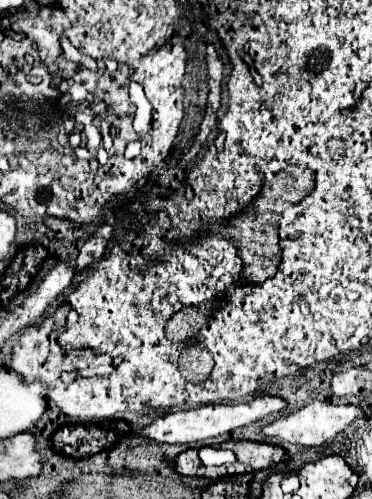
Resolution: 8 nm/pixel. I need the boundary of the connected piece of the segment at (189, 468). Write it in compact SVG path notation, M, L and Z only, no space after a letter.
M187 449L187 451L183 451L181 455L175 457L175 469L177 469L177 473L199 477L199 467L201 467L201 463L199 463L197 451L199 451L199 449Z

